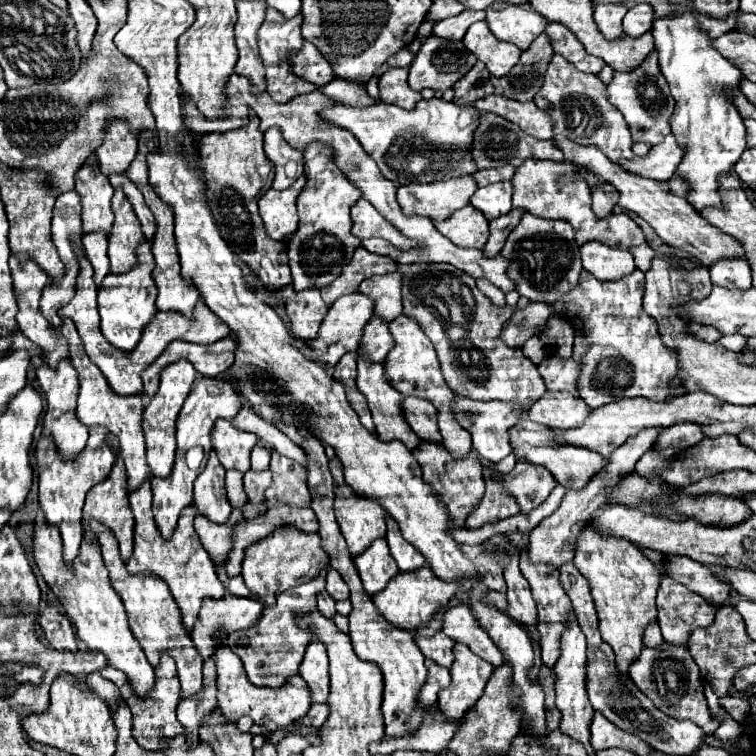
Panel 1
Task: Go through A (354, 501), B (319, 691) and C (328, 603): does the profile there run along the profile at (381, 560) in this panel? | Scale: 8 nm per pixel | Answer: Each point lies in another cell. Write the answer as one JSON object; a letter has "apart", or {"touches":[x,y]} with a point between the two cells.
{"A":{"touches":[369,547]},"B":"apart","C":"apart"}

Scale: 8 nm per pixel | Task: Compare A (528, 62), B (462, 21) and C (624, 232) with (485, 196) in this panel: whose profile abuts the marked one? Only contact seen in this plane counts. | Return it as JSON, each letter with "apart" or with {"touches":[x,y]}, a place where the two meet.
{"A":"apart","B":"apart","C":{"touches":[511,194]}}

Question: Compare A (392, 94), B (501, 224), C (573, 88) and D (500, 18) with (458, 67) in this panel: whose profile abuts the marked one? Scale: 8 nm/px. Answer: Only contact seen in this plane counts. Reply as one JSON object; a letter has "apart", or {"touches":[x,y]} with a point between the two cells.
{"A":{"touches":[409,83]},"B":"apart","C":"apart","D":"apart"}

